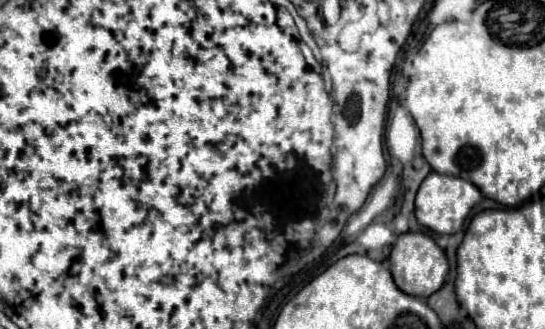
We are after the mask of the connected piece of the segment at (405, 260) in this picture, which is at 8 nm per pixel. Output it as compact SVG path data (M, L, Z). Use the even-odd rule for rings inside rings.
M410 231L410 233L398 235L388 261L390 261L390 271L392 271L396 285L404 293L414 295L414 297L430 297L432 293L436 293L442 287L446 273L448 273L446 253L426 233L412 233Z

